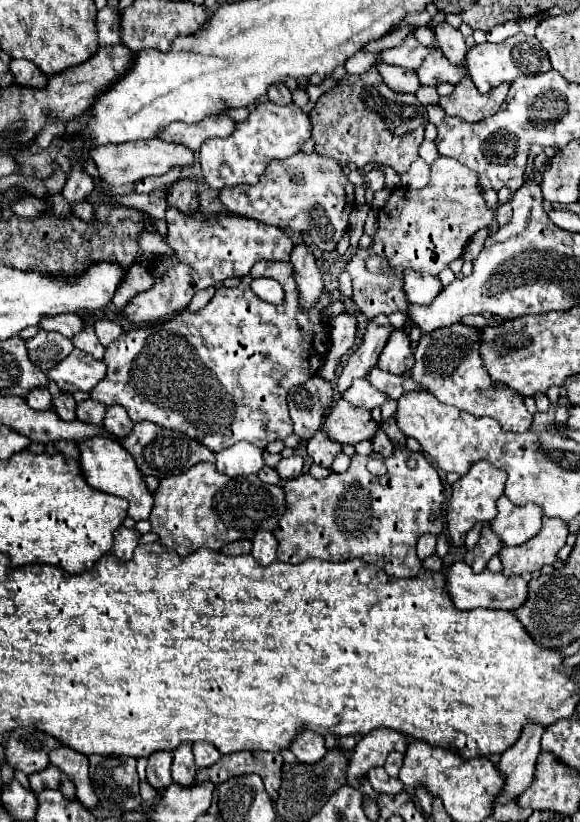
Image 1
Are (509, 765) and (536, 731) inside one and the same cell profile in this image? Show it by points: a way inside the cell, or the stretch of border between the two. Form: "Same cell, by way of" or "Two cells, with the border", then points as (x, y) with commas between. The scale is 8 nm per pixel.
Same cell, by way of (515, 762), (527, 753), (533, 740)

